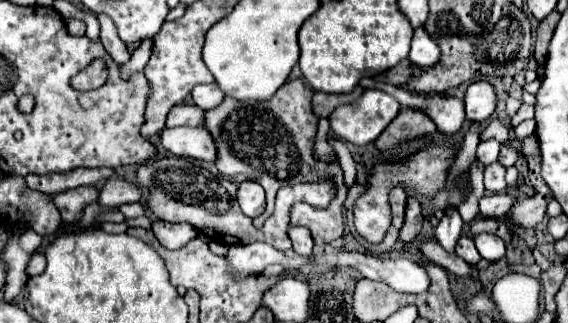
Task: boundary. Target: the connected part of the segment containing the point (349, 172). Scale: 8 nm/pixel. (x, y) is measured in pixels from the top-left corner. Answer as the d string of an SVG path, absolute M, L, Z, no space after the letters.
M329 138L329 142L333 144L333 148L335 148L337 156L339 156L339 166L341 166L341 170L343 170L343 182L345 182L345 186L351 186L351 184L355 182L355 174L357 174L357 172L355 172L355 162L353 162L349 150L345 148L345 144L341 144L341 142L335 140L335 138Z

